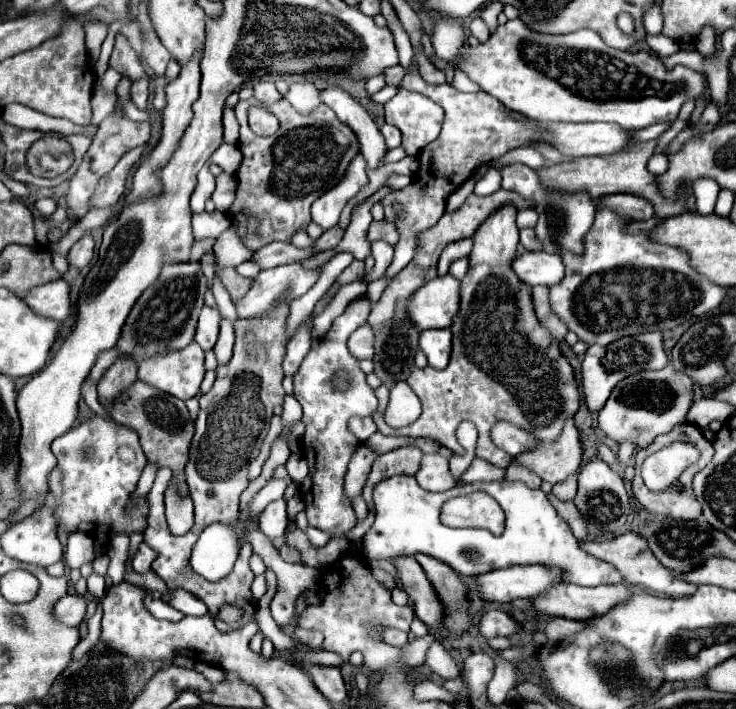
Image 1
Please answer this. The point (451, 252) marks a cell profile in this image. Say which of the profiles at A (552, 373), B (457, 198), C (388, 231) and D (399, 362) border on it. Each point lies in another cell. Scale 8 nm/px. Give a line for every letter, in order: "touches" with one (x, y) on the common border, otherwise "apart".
A: touches (472, 246)
B: apart
C: apart
D: touches (443, 250)

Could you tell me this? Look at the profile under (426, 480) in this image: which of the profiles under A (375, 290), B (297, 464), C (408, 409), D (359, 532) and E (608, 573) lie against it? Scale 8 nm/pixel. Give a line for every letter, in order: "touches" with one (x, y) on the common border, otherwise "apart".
A: apart
B: apart
C: apart
D: apart
E: touches (432, 491)

